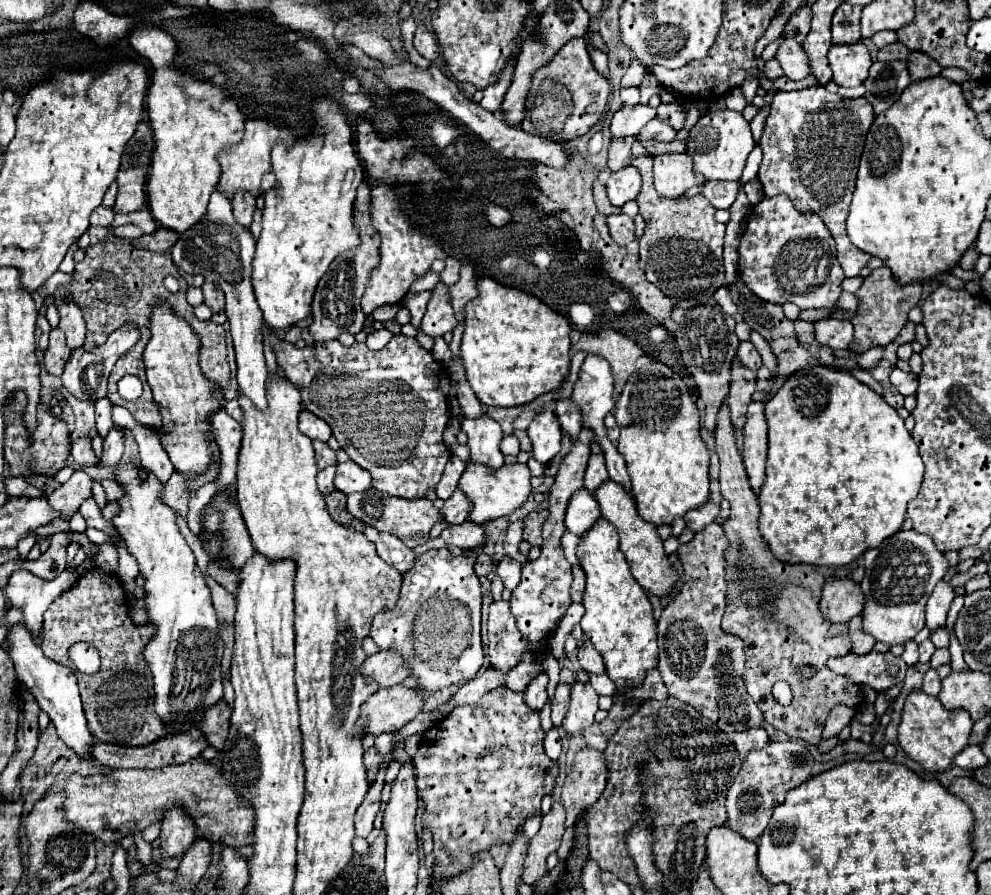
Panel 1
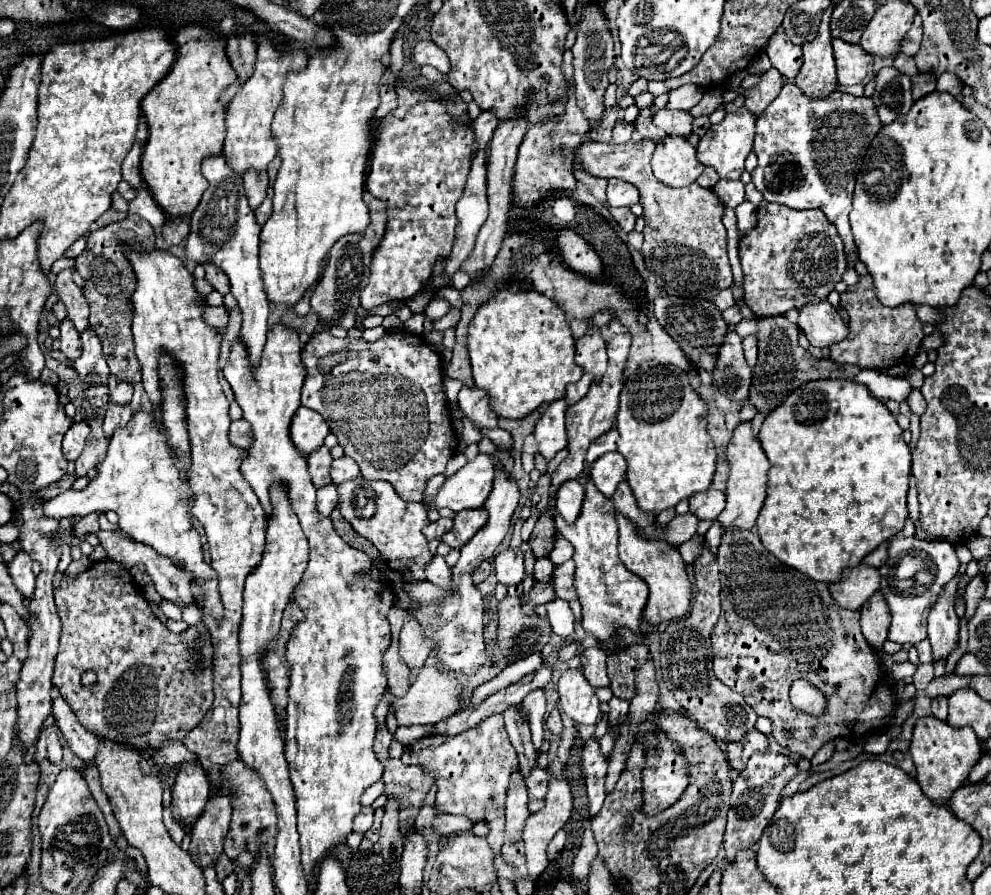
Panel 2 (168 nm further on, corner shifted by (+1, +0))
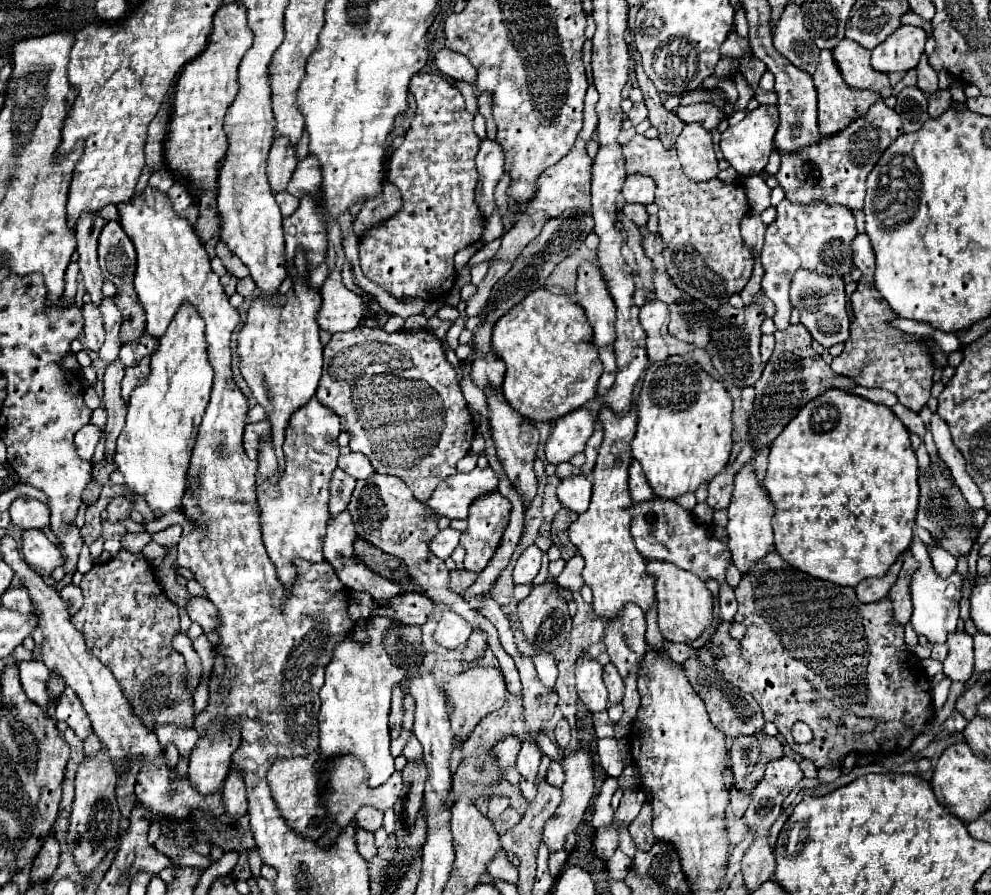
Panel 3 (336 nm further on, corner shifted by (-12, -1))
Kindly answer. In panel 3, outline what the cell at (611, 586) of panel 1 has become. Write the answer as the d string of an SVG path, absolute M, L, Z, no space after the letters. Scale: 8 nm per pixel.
M600 409L602 427L604 427L604 441L592 469L594 487L592 487L592 501L588 511L578 515L578 519L570 525L570 541L578 547L578 553L584 557L586 567L582 571L584 583L594 593L594 613L604 619L612 621L618 617L628 603L636 603L644 613L656 605L656 589L654 577L646 573L646 561L634 547L634 539L630 535L630 493L626 491L626 471L630 467L630 441L636 433L636 411L632 409L630 415L618 417L610 409Z

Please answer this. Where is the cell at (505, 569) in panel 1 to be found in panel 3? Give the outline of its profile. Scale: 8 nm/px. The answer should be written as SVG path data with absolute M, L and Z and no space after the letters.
M530 545L528 549L524 549L524 553L518 557L514 565L514 573L512 573L514 583L530 585L540 571L540 559L542 559L542 551L536 545Z

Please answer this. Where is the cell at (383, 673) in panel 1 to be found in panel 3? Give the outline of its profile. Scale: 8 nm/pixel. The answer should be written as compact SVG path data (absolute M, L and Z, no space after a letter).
M444 611L434 631L434 641L444 649L456 649L458 645L468 641L470 633L472 633L472 627L466 619L462 619L454 611Z

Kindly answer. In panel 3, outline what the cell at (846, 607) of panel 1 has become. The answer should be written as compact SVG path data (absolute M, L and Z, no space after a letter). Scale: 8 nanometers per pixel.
M898 559L894 563L894 567L888 569L888 573L884 577L878 577L878 579L864 579L862 583L856 585L856 597L862 601L862 603L876 603L880 599L884 599L890 591L890 587L894 585L898 573L900 573L900 567L902 567L902 559Z

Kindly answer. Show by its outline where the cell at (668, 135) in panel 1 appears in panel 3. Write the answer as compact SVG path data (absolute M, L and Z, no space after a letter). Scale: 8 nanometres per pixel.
M696 103L696 105L688 105L688 107L678 107L674 111L678 115L678 119L682 123L700 123L704 129L714 129L720 119L722 119L722 113L718 107L714 107L712 103Z

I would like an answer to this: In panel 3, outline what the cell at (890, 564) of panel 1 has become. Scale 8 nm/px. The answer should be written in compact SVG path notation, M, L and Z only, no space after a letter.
M914 537L912 545L910 545L910 551L912 551L914 559L918 561L918 569L916 569L916 573L912 575L912 581L910 581L910 593L912 593L912 605L914 605L910 623L912 623L914 631L918 635L928 637L930 643L944 643L946 635L956 631L958 603L960 603L960 597L962 597L962 575L958 571L954 571L946 579L940 577L934 571L932 559L930 559L924 543L918 537Z

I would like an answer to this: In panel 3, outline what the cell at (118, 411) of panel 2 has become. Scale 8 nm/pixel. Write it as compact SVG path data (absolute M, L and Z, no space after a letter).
M138 363L138 367L126 369L126 375L122 379L122 399L124 401L128 401L130 393L136 389L136 385L148 377L148 371L150 371L150 365L146 365L146 363Z

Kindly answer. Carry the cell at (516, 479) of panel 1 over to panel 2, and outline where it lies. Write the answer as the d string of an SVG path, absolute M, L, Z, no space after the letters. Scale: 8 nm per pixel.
M479 454L473 462L467 462L461 470L449 476L437 494L425 502L427 508L451 508L461 512L467 508L481 508L493 488L495 470L499 464L489 454Z

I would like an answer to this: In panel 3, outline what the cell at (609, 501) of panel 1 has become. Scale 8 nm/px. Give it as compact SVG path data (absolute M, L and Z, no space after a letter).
M646 561L646 573L656 577L656 597L658 597L658 627L664 639L690 643L694 641L712 621L712 595L704 581L668 561Z

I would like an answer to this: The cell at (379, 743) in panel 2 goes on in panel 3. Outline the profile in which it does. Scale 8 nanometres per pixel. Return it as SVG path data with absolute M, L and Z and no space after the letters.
M394 687L394 693L392 693L392 711L390 711L390 735L394 739L402 731L402 715L404 715L402 699L404 699L404 693L398 687Z

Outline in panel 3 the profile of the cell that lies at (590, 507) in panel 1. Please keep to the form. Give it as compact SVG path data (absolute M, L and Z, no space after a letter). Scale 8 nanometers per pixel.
M584 475L562 479L562 483L558 485L558 499L562 501L564 507L568 507L578 515L588 509L590 493L592 493L592 483Z

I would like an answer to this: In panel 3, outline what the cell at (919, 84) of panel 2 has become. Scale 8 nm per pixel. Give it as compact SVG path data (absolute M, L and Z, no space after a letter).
M940 89L940 91L934 93L934 97L928 97L928 113L930 113L930 117L938 117L950 105L952 105L952 95L950 95L948 89Z

